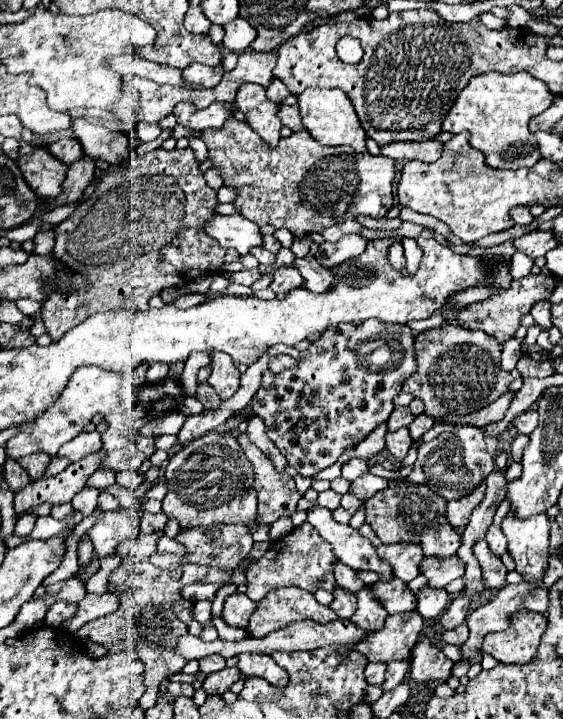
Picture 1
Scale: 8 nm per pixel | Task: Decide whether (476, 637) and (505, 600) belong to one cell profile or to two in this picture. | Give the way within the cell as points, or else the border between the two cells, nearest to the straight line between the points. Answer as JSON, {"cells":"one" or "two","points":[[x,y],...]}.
{"cells":"one","points":[[489,617]]}

